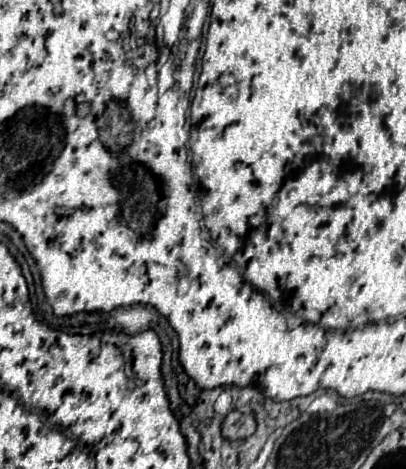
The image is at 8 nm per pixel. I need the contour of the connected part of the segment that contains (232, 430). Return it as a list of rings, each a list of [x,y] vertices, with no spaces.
[[[230,411],[222,423],[222,437],[228,441],[246,439],[256,431],[256,419],[248,411]]]

